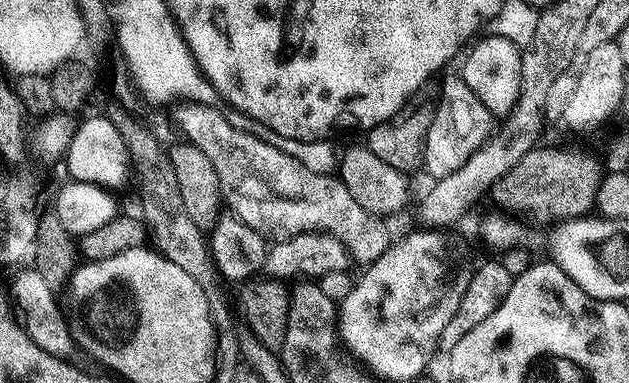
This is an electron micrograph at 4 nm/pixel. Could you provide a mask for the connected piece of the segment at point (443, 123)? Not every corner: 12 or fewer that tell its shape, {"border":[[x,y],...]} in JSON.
{"border":[[460,74],[439,83],[423,167],[437,181],[495,131]]}

